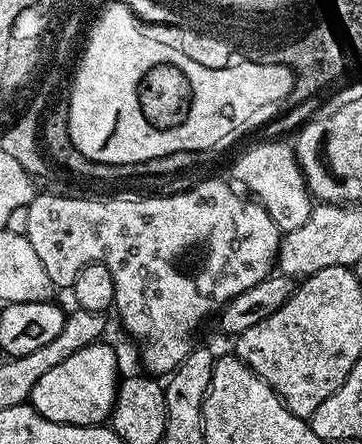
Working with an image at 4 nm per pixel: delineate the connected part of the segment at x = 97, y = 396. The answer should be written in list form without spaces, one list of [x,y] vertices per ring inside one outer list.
[[[105,341],[93,342],[90,346],[80,348],[80,352],[72,352],[68,360],[56,364],[56,368],[48,368],[40,380],[32,388],[28,399],[29,405],[33,406],[40,416],[44,416],[53,422],[63,422],[73,426],[96,426],[105,423],[113,415],[114,401],[118,395],[118,354],[110,346],[105,346]]]

